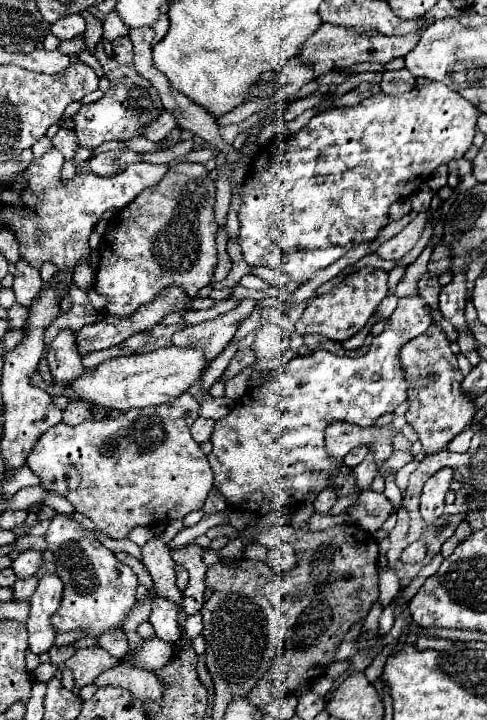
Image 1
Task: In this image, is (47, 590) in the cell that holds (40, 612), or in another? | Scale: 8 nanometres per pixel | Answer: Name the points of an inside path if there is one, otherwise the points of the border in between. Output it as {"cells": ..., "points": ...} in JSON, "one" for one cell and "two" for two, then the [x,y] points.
{"cells":"one","points":[[36,599]]}

